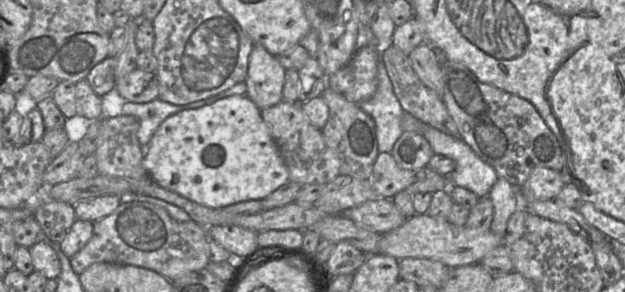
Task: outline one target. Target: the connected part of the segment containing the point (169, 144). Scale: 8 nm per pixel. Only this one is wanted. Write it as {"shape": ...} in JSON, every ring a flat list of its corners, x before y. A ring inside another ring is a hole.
{"shape":[[246,94,231,95,222,98,212,104,205,105,200,108,183,110,169,116,158,127,150,142,146,146,144,146,144,157,142,164,149,177,162,188,173,191,191,201,210,208,224,208,228,205,238,202,262,200,277,188,289,181,288,169,279,153,274,140,270,135,266,124,264,123,261,115,261,110]]}

